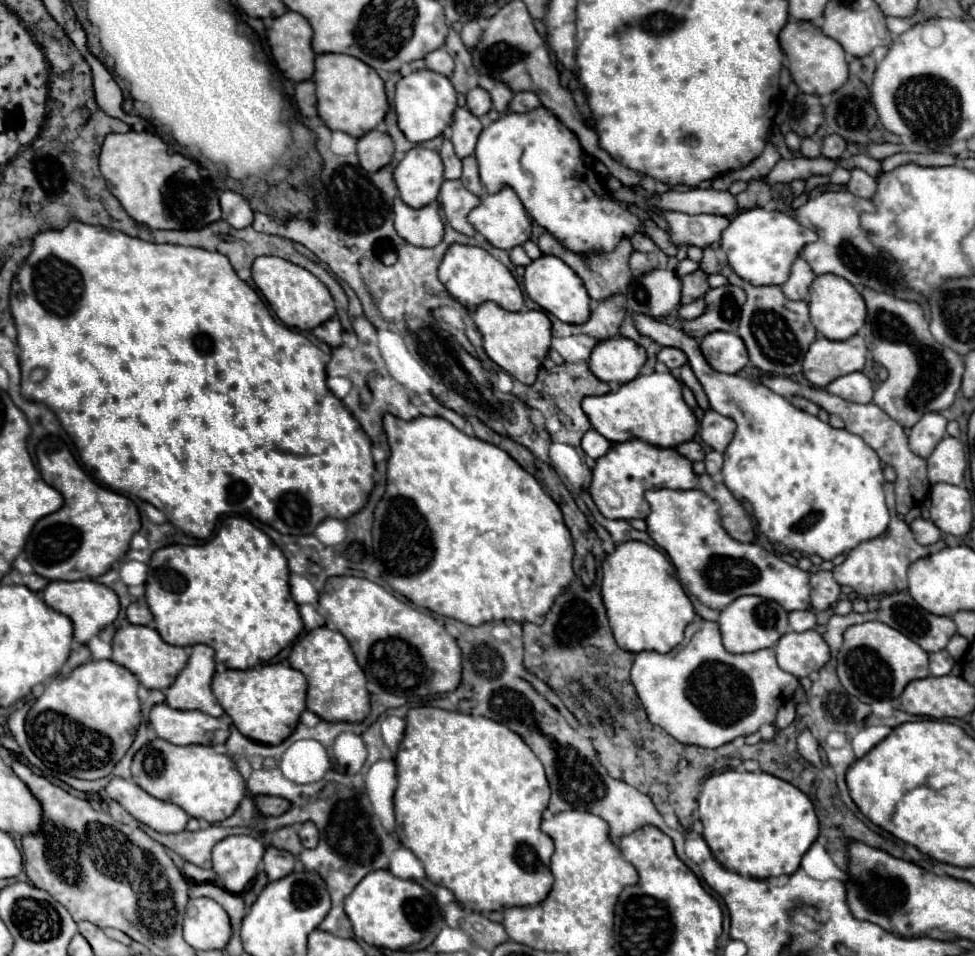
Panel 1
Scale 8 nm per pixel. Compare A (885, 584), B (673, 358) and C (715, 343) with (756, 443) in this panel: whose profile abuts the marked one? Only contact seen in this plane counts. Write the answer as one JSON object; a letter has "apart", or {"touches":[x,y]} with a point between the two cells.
{"A":{"touches":[883,531]},"B":{"touches":[678,349]},"C":{"touches":[710,364]}}

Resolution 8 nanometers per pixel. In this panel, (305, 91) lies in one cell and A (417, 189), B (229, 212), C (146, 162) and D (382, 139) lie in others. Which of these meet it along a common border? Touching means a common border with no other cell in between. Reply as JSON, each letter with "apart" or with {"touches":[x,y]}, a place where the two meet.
{"A":"apart","B":"apart","C":"apart","D":"apart"}

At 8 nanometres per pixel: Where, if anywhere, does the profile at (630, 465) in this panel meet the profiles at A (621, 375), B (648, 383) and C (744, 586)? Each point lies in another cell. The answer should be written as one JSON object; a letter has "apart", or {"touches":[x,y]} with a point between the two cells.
{"A":"apart","B":{"touches":[645,442]},"C":{"touches":[662,488]}}

